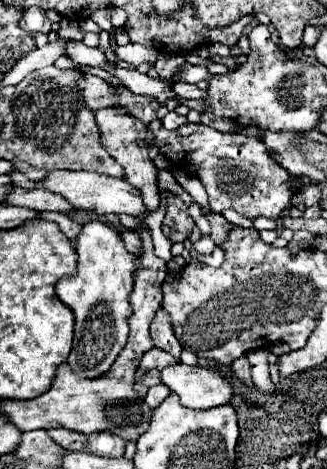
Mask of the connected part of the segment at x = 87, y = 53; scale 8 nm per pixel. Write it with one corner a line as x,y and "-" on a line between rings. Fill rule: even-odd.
72,41
68,45
68,57
72,57
74,63
92,65
92,67
104,67
104,63
106,63
106,55
100,49
88,47
80,41

